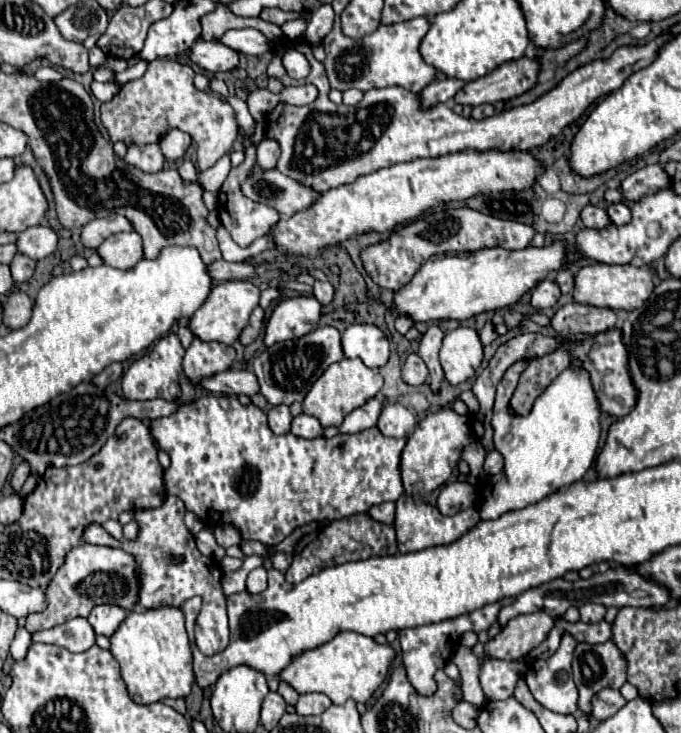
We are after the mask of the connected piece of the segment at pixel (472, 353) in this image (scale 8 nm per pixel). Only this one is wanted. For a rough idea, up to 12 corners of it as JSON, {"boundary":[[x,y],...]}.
{"boundary":[[477,330],[445,334],[439,360],[453,386],[483,362]]}

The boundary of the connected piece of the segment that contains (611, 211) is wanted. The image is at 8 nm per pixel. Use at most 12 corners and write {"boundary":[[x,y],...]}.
{"boundary":[[609,204],[607,214],[617,226],[631,222],[631,210],[623,204]]}

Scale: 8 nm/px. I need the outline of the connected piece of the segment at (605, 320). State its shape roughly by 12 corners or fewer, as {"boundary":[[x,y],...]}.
{"boundary":[[565,304],[551,318],[563,336],[599,334],[617,326],[617,312]]}

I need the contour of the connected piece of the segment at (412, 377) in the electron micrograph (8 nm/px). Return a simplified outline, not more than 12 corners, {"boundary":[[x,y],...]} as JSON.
{"boundary":[[409,354],[403,366],[403,380],[419,386],[429,370],[419,354]]}

